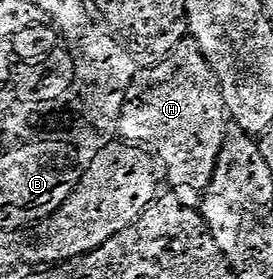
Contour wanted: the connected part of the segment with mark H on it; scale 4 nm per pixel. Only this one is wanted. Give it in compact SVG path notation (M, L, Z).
M196 31L181 32L165 56L133 71L124 99L124 132L155 145L174 179L207 181L216 157L221 123L218 82Z

